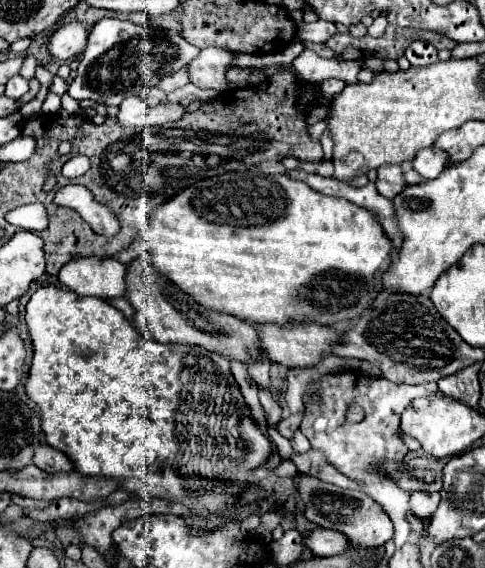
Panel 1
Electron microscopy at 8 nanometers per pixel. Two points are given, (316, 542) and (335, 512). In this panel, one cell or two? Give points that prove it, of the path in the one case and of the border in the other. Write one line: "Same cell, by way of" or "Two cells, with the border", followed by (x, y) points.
Two cells, with the border (315, 528), (320, 527), (328, 530), (338, 530), (339, 533), (346, 534), (346, 536), (350, 538), (350, 540), (352, 541), (354, 550)

